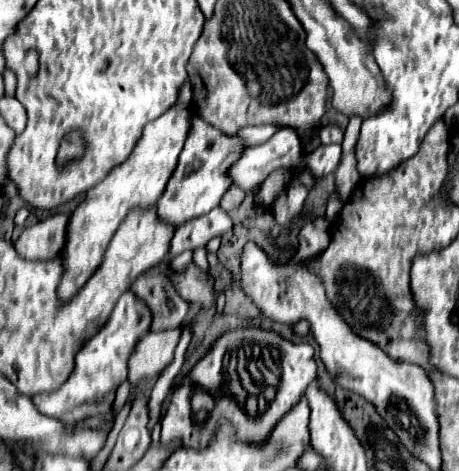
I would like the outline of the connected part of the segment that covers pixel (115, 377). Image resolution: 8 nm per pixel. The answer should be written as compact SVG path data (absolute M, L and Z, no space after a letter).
M126 291L118 299L118 303L116 303L116 307L114 307L108 323L104 325L104 329L100 329L92 339L88 339L80 347L80 351L76 353L76 365L74 365L74 371L70 373L68 381L58 391L34 395L32 403L36 405L36 409L40 413L44 413L48 417L60 417L62 413L58 413L58 411L66 413L66 411L78 407L80 403L102 399L108 391L112 391L116 385L120 385L120 383L126 381L126 371L128 371L126 363L128 363L128 357L132 353L132 347L148 331L150 331L150 313L148 313L148 307L136 295L132 295L130 291Z

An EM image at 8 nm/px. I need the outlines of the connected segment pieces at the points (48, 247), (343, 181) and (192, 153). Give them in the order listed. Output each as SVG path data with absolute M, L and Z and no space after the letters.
M56 213L48 219L24 229L20 239L14 243L20 257L30 261L44 261L60 257L64 243L66 243L66 227L68 227L68 213Z
M350 117L350 123L346 127L346 135L344 135L344 141L342 141L342 159L340 159L338 169L334 171L336 193L338 193L338 199L342 203L348 201L348 197L352 195L356 185L360 183L360 175L356 171L356 157L354 157L360 125L362 125L362 119Z
M194 117L192 133L188 133L188 141L184 145L184 151L180 155L178 167L172 173L164 195L158 201L158 217L162 221L168 221L172 225L180 225L188 219L206 215L214 207L220 205L222 195L232 185L230 167L240 159L246 145L242 137L228 137L218 129L212 129L212 125L200 121L200 117Z

